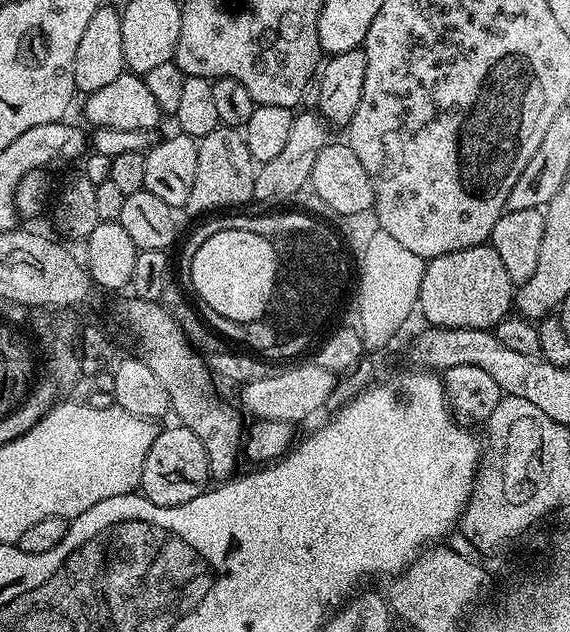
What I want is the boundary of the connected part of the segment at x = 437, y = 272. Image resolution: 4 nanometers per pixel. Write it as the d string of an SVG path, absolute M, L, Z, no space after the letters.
M487 243L477 248L463 248L450 254L435 256L427 261L422 278L418 312L429 321L433 328L487 328L495 329L496 325L509 315L514 304L514 285L502 266L502 258Z

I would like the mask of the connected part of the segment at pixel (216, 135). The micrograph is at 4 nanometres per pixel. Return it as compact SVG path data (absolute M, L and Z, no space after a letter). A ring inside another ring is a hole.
M216 128L209 136L199 137L198 166L194 169L194 187L190 189L190 198L186 198L183 211L192 216L203 217L215 213L215 208L236 208L247 200L253 199L254 178L258 165L252 159L250 150L243 139L237 138L235 128ZM203 212L208 212L204 213Z

